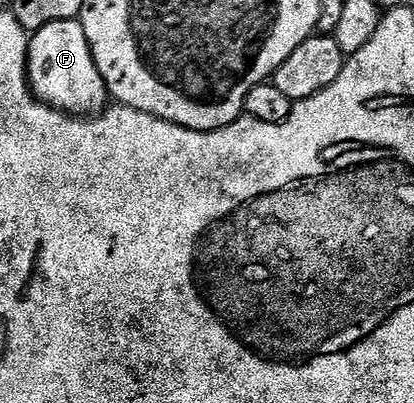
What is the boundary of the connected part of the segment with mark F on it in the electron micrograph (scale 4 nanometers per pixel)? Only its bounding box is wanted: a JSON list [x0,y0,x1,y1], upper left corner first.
[27,19,109,116]

